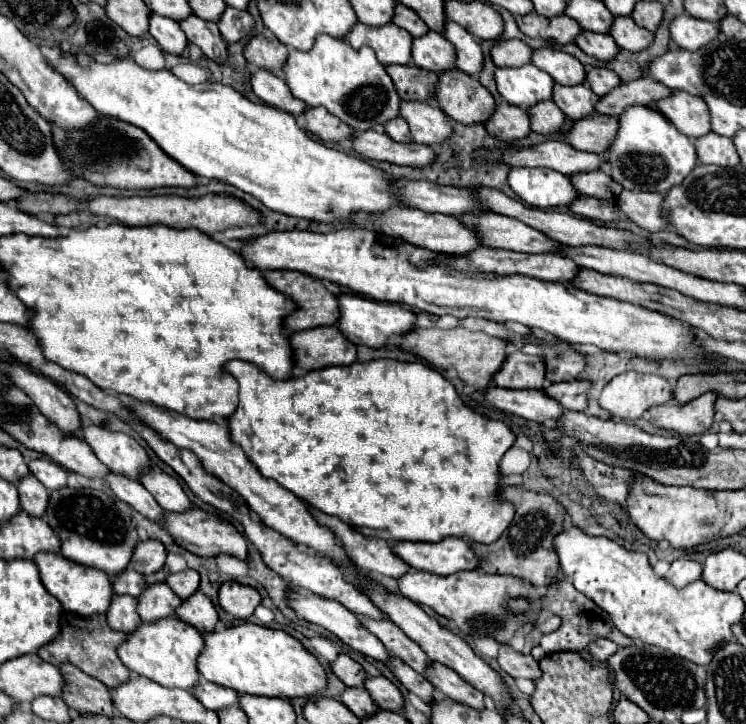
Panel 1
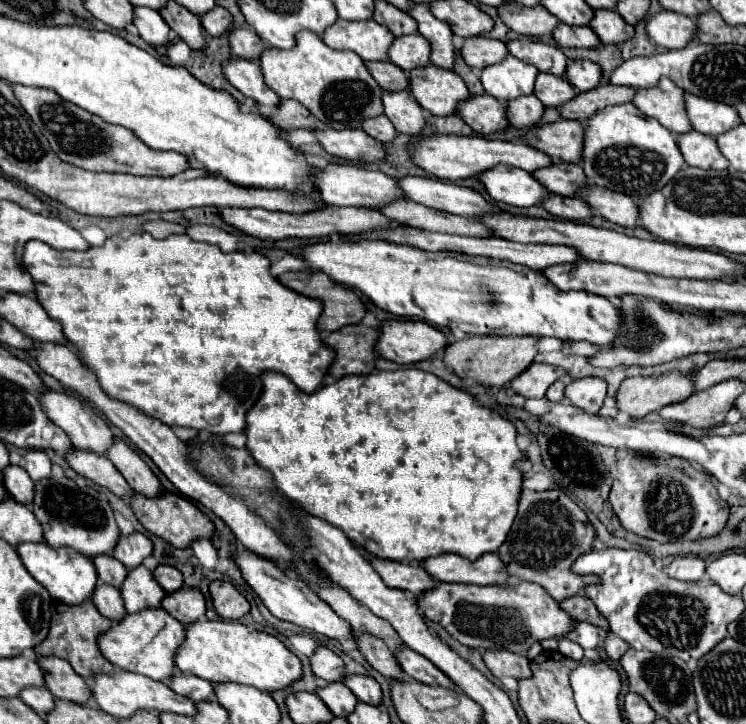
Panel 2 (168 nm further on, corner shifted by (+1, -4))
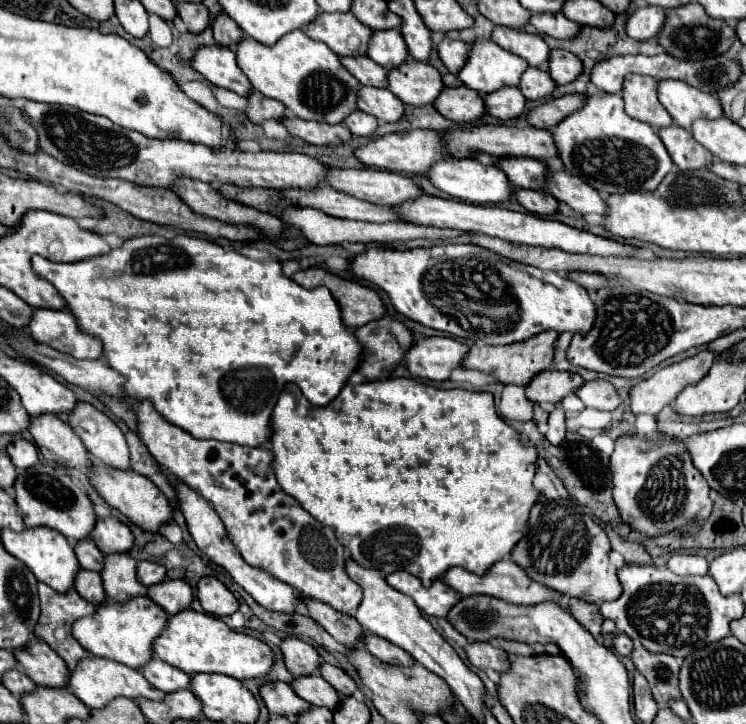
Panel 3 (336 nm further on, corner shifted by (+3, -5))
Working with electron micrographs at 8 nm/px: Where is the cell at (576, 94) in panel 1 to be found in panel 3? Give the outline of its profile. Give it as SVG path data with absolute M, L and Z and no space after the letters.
M528 67L526 73L522 75L520 87L518 87L526 99L542 99L542 97L550 97L556 89L556 83L552 81L548 69L544 67Z

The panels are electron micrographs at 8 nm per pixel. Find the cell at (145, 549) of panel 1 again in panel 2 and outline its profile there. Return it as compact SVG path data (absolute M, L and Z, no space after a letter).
M134 532L130 536L120 534L120 540L112 552L112 556L116 560L120 560L128 570L140 566L142 560L150 554L152 554L152 542L148 540L148 536L144 536L140 532Z

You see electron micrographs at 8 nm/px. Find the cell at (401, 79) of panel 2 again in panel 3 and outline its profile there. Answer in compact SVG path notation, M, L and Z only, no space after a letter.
M342 57L342 65L362 81L362 85L388 87L388 71L382 65L376 65L370 57Z

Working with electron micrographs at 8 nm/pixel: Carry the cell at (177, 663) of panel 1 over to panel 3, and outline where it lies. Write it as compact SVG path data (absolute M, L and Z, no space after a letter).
M140 595L128 603L104 601L104 605L98 607L92 617L82 617L74 623L72 635L96 657L112 659L132 669L142 669L154 657L152 645L166 631L166 623L168 615L154 601L150 601L150 597Z

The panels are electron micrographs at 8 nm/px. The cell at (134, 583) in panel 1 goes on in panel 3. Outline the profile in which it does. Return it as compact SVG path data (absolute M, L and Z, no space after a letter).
M86 541L82 545L76 545L74 551L76 551L76 557L78 557L82 569L102 573L102 569L104 569L104 553L96 547L94 541Z

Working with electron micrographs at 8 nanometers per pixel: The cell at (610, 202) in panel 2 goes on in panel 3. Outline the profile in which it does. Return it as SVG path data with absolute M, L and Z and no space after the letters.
M550 171L548 191L562 203L570 205L576 213L600 213L608 215L606 199L580 177L568 175L564 171Z

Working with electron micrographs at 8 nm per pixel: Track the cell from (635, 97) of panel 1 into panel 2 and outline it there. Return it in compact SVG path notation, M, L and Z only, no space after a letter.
M600 84L594 90L578 94L574 100L564 102L564 106L558 108L562 118L586 122L590 116L594 116L598 110L614 104L632 102L636 90L628 86L614 86L614 84Z

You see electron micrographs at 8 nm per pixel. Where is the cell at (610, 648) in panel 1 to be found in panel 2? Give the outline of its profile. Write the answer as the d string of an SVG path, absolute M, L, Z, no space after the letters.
M610 634L610 636L606 638L606 642L604 642L604 650L606 650L606 654L608 654L610 660L620 660L628 648L630 648L628 642L620 640L620 638L614 636L614 634Z

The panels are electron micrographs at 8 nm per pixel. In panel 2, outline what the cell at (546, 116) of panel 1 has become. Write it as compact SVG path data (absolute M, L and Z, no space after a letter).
M520 96L520 100L510 100L506 104L508 122L516 128L532 128L540 122L544 114L544 104L532 96Z

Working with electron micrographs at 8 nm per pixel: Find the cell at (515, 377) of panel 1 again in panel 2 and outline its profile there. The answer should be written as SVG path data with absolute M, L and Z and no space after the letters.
M534 362L526 372L522 372L518 378L514 378L510 382L510 386L516 394L520 394L524 398L542 398L546 394L546 390L566 374L568 372L560 366Z

